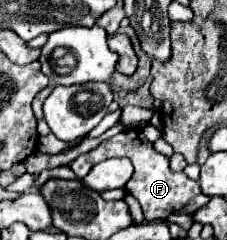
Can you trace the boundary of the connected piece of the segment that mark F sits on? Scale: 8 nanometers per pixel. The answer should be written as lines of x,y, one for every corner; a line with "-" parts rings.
128,129
128,131
122,131
106,141
102,141
96,149
88,151
86,155
80,155
78,159
74,159
70,163
70,169
76,173
78,179
84,179
88,175
88,171
100,163
100,161
106,161
110,157
128,157
134,165
134,175
132,179
126,183
126,191
132,193
142,211
144,211
144,219
146,221
158,221
158,219
166,219
170,213
174,211
184,211
184,213
194,213
198,207
202,207
204,203
210,201
208,195
202,193
200,185
192,179
188,179
184,175
184,171
172,171
170,169
170,161
168,157
160,155
152,143
144,137
142,129

